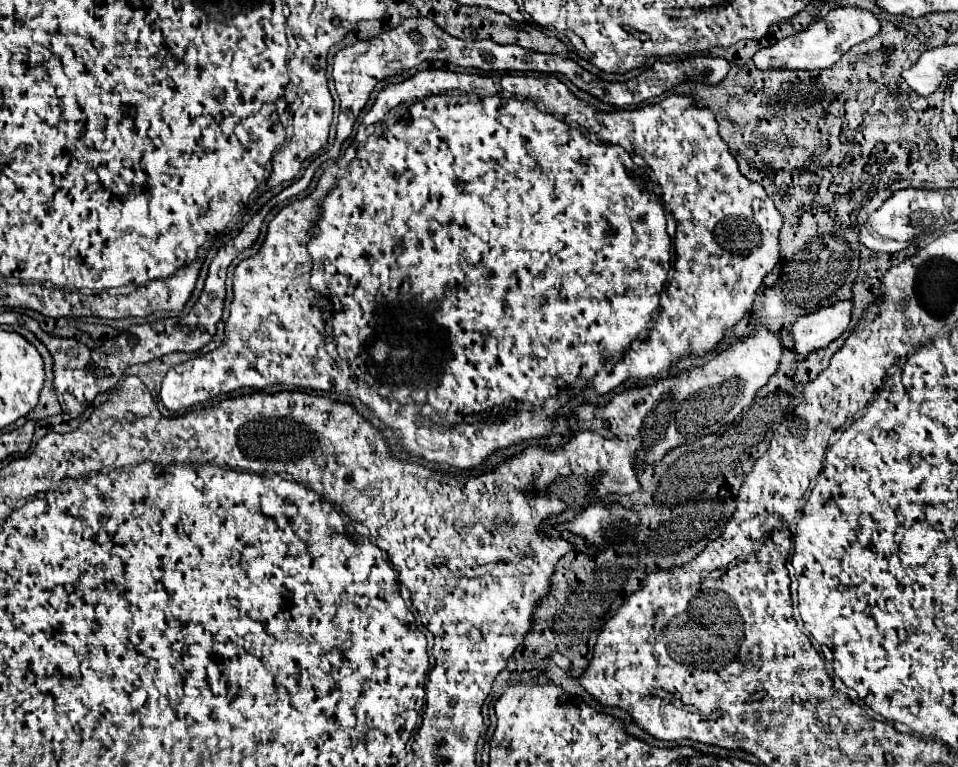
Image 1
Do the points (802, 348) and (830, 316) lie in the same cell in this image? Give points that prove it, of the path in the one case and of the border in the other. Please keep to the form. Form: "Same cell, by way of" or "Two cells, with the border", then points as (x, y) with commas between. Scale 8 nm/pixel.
Same cell, by way of (817, 336)

